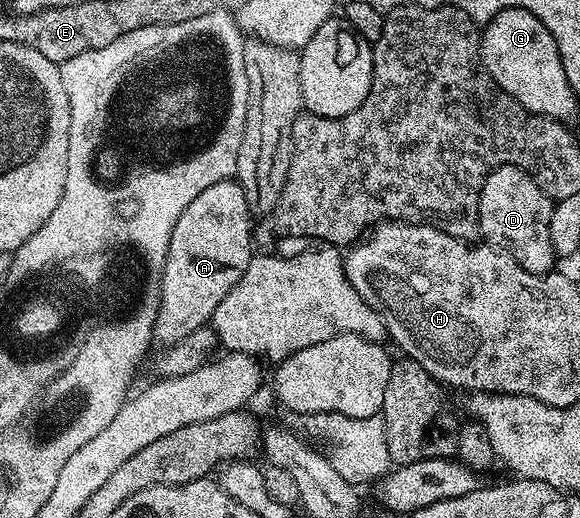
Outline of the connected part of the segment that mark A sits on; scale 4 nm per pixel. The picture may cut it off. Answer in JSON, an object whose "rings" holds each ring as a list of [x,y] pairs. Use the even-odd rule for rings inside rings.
{"rings":[[[238,180],[218,182],[205,188],[185,212],[181,212],[181,220],[173,228],[173,236],[169,240],[169,252],[165,260],[165,272],[161,280],[161,300],[155,321],[153,338],[160,347],[171,346],[177,340],[189,336],[189,332],[197,332],[197,328],[208,325],[215,314],[217,304],[229,296],[233,284],[241,280],[245,268],[249,268],[253,257],[253,215],[245,200],[245,192]]]}

